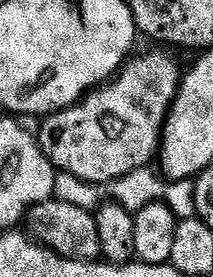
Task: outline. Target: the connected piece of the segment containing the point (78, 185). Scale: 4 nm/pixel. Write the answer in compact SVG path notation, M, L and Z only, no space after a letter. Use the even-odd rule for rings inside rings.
M152 167L130 171L130 175L122 175L117 181L109 181L107 185L95 185L89 181L78 179L78 175L57 172L56 182L54 183L54 197L61 200L62 203L72 203L76 207L91 211L99 209L107 200L116 201L122 207L130 210L133 215L142 211L142 207L150 207L152 203L160 201L166 207L170 207L170 211L174 211L174 215L181 221L196 216L193 182L170 181Z

